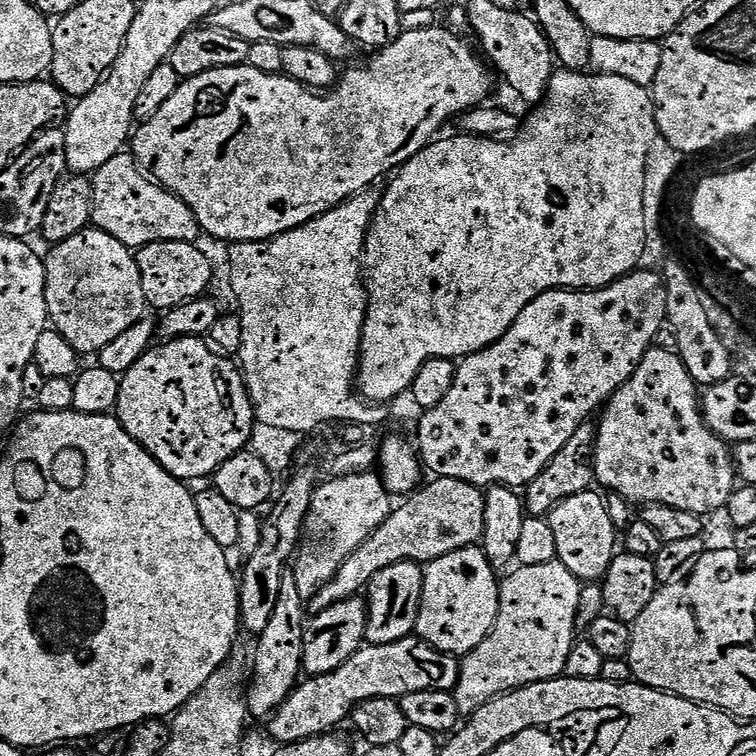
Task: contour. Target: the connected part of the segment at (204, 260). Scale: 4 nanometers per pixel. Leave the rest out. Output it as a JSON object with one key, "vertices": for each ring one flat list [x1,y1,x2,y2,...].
{"vertices":[[154,242,135,253,136,265,142,278,144,299,159,310,180,308,190,300,205,295,212,284,212,264,196,244,186,242]]}

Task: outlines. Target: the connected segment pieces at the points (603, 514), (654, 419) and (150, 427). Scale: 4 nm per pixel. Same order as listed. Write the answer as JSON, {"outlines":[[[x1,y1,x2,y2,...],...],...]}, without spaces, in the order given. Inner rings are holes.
{"outlines":[[[596,490,574,494,563,500,557,508,549,512,546,519,550,530,554,530,554,543,558,545,556,559,570,570,581,582,603,581,610,570,610,562,618,554,616,536,618,529,610,522,607,499],[597,492,597,493,596,493]],[[653,346,648,349,647,354,642,358,642,362,634,370,632,377,608,399,607,404,603,405,602,413,604,412,604,417,598,420,598,427,596,429,596,451,594,453,595,483,597,485,601,484,601,486,599,485,601,489,609,488,607,490,609,493,622,497,632,506,636,506,636,504,640,504,639,506,661,504,662,506,670,506,671,508,695,512,697,514,716,512,719,508,721,511,727,505,728,499,731,498,733,492,738,487,738,477,736,475,733,453,730,451,729,445,721,440,720,437,716,436,706,425,701,412,702,400,698,395,697,384,692,380,690,374,687,373,682,358,671,347,668,347,669,349,660,347]],[[198,336,178,338,177,340,157,343,148,349,145,356,138,358,138,362,134,362,134,366,130,366,130,370,120,376,120,389,118,390,118,402,114,409,114,415,116,419,119,420,120,425,122,425,172,477,185,482,200,480,203,476,211,477,222,466,222,462,234,458,234,454,245,451,245,449,249,447,252,428,258,423,256,412,252,408,252,400,249,398,248,390,244,386,244,373,240,371,239,367,237,367,229,357,214,354,214,350,210,350,207,339]]]}

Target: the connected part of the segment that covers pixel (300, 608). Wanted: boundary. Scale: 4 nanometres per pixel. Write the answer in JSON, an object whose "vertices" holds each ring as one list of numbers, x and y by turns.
{"vertices":[[291,574,282,578,282,590,278,594,278,603,274,606,274,615,266,630,255,637,256,665,252,668,252,685,246,688,248,715,253,721,267,721,275,716,277,710,290,698,302,676,304,658,304,626,306,623,306,601,298,594,296,580]]}

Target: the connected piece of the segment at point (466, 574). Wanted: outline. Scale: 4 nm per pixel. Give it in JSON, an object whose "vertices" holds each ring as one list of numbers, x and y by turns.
{"vertices":[[473,546,442,554,424,568,422,602,415,635,440,652,463,658,491,634,499,614,501,581,486,558,483,547]]}

